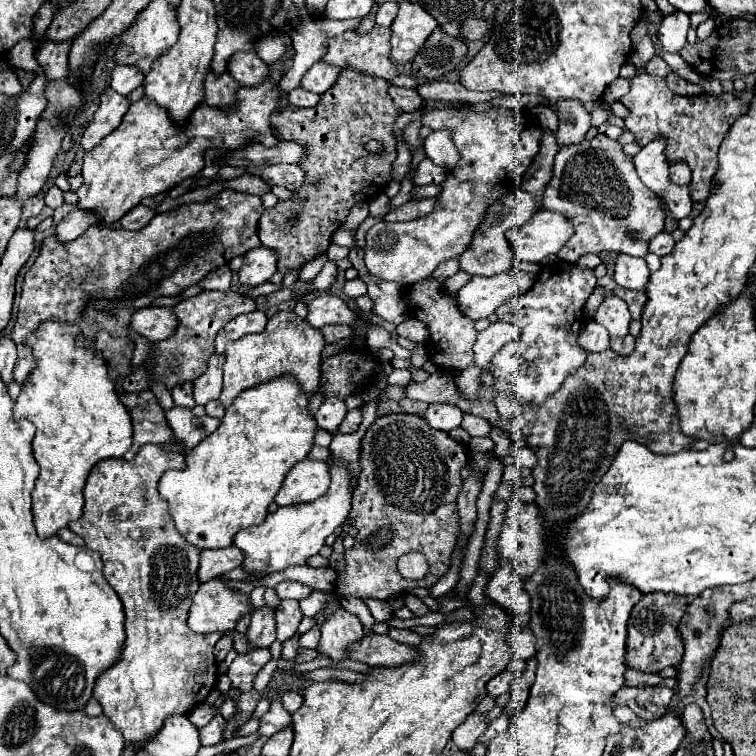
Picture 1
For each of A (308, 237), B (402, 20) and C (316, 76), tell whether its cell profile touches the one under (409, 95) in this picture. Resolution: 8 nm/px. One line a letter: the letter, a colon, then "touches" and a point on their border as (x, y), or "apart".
A: touches (392, 100)
B: apart
C: apart

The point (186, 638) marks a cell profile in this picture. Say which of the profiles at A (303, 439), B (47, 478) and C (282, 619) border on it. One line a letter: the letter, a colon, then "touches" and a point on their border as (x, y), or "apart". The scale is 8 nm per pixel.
A: touches (167, 506)
B: touches (85, 484)
C: apart

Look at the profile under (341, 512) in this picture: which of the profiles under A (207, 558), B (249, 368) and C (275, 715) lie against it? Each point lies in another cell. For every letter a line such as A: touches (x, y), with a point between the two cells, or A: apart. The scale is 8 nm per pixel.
A: touches (241, 551)
B: apart
C: apart

